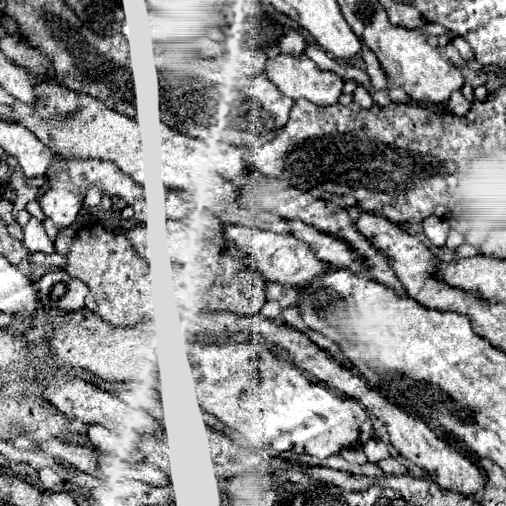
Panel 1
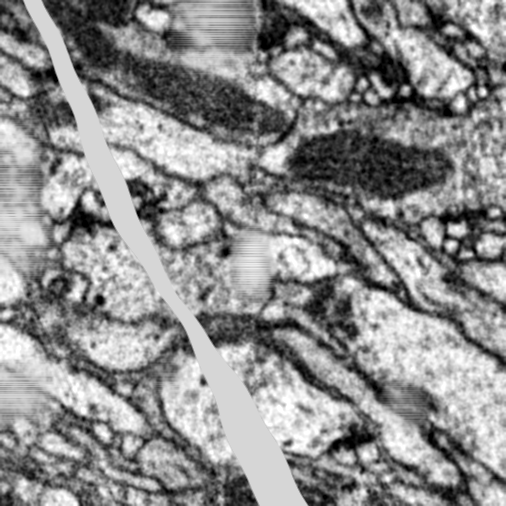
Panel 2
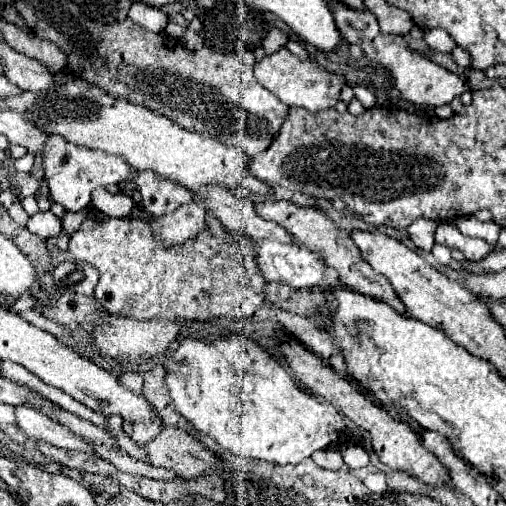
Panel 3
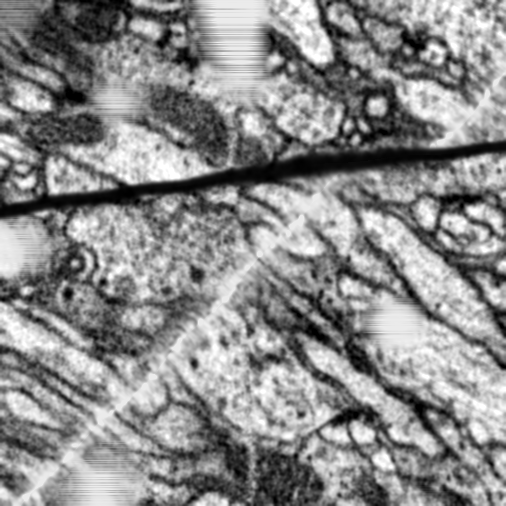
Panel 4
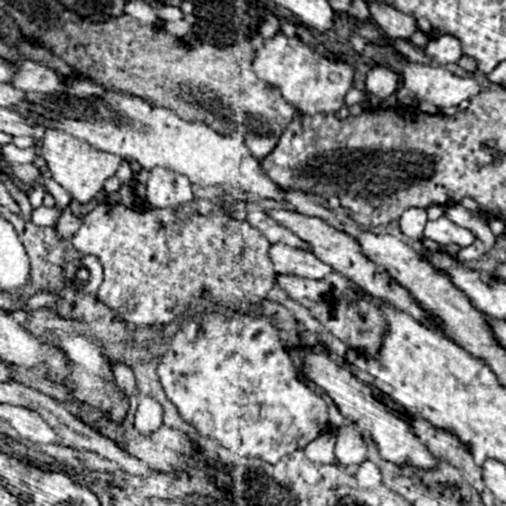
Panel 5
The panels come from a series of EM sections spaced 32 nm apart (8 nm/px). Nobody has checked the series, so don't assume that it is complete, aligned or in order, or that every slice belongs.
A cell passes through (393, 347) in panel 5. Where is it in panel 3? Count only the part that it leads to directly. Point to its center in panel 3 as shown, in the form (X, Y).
(412, 369)

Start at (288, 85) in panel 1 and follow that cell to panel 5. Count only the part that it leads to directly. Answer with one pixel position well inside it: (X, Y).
(315, 84)

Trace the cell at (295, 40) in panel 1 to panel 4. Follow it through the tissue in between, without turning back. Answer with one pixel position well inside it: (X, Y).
(275, 58)

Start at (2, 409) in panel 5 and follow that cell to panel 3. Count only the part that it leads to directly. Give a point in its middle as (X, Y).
(34, 424)

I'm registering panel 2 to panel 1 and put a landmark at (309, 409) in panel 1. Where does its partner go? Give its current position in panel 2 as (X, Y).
(305, 410)

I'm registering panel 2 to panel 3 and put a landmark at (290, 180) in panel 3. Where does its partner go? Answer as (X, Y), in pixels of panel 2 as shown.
(306, 172)

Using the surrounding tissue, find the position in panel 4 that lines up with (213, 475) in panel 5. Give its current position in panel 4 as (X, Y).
(223, 454)

